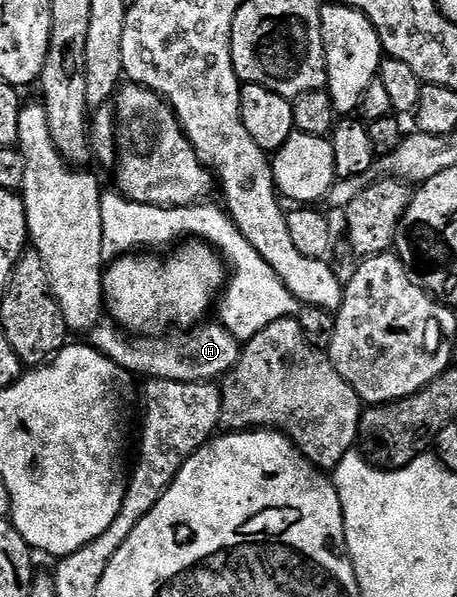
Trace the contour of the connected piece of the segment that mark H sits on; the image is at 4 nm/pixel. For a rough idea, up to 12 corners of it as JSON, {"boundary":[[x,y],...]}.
{"boundary":[[101,321],[89,343],[124,372],[220,380],[242,342],[215,321],[133,338]]}

